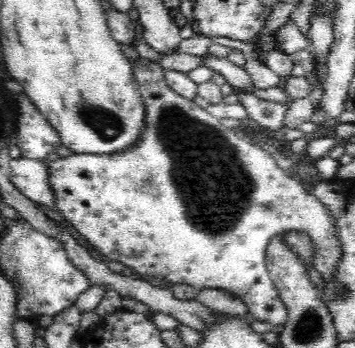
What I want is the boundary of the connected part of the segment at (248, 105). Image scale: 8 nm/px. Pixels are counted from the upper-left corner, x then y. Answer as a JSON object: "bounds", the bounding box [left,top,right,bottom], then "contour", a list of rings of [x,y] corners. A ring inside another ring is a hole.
{"bounds":[233,88,293,130],"contour":[[[235,88],[233,90],[238,101],[245,106],[248,118],[255,120],[261,128],[278,130],[285,126],[284,118],[286,110],[293,103],[289,104],[289,98],[285,104],[281,104],[261,99],[249,92],[243,92]]]}

